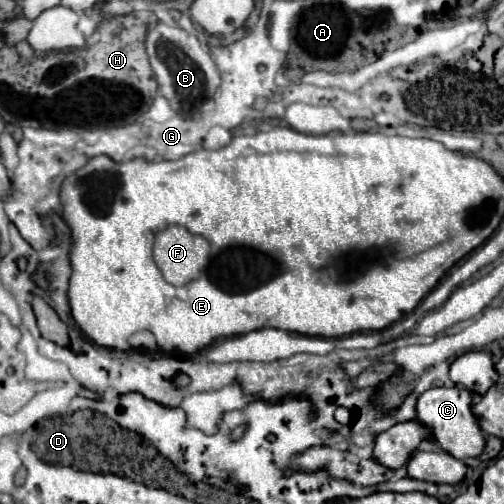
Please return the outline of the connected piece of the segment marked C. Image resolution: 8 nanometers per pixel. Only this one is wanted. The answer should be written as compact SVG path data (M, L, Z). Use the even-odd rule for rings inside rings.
M454 386L454 388L430 388L418 398L418 404L416 404L416 410L418 410L416 420L430 428L432 432L430 440L442 446L444 452L452 454L458 460L478 458L486 446L486 438L478 426L478 418L474 418L474 412L470 410L472 402L474 402L474 396L470 390L462 386Z

